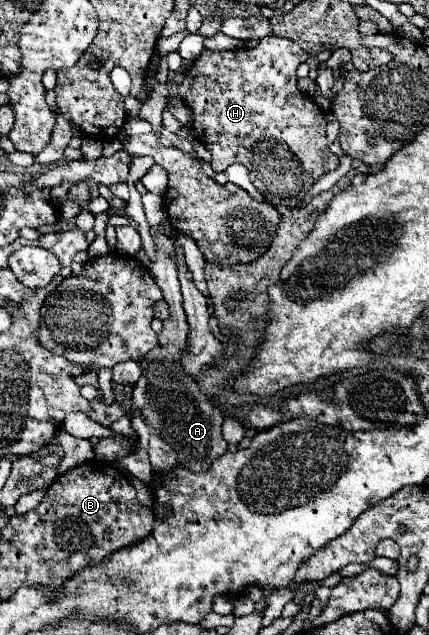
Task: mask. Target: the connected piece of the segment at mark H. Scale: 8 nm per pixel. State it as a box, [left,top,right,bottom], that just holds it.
[177,37,339,207]

